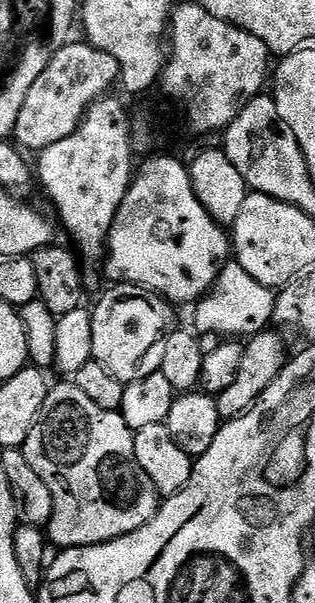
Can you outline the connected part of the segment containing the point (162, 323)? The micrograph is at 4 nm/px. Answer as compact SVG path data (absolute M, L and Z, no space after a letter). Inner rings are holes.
M116 282L111 286L113 288L97 302L96 308L91 309L94 326L92 359L106 366L114 378L126 385L160 370L166 342L178 327L177 309L160 293L143 284Z

